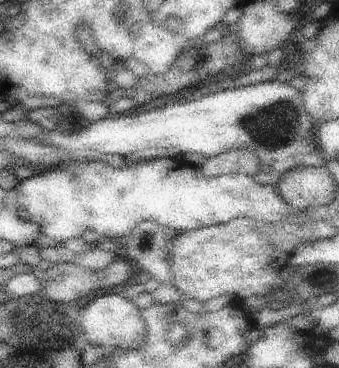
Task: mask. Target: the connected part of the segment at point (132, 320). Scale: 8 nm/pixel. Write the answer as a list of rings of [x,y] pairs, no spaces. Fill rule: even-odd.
[[[105,294],[91,300],[79,311],[84,330],[84,343],[93,346],[113,346],[114,348],[139,350],[147,338],[147,324],[143,320],[142,309],[133,300],[119,294]]]

